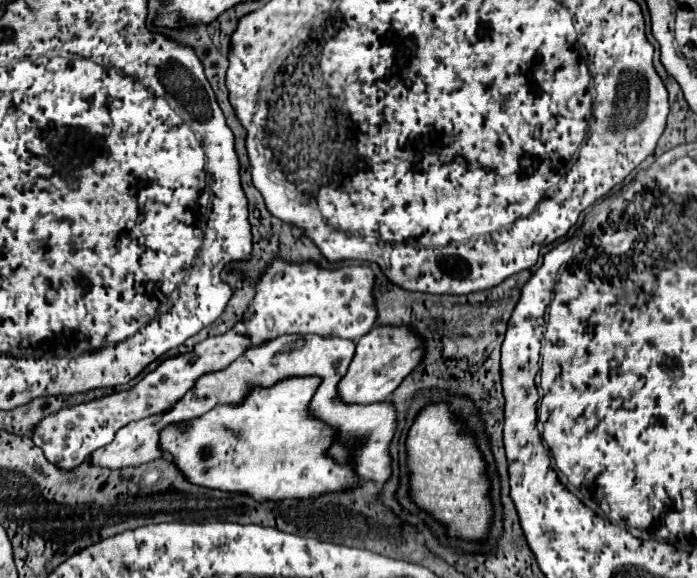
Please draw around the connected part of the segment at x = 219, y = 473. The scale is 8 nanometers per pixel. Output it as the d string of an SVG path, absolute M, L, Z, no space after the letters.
M292 377L268 389L252 389L242 405L216 405L206 415L162 431L162 449L172 453L172 461L180 467L188 481L222 491L244 491L254 499L314 499L326 491L342 491L354 487L358 475L352 465L340 465L328 457L326 449L334 441L334 431L308 413L308 403L320 385L318 377Z

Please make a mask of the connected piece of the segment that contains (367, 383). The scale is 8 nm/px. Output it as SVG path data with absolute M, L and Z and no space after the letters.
M372 327L372 331L356 343L354 359L338 383L338 397L348 405L372 405L386 401L402 379L422 361L422 357L424 345L408 327Z

